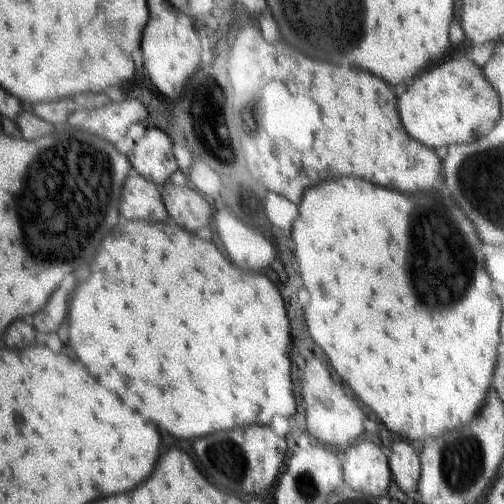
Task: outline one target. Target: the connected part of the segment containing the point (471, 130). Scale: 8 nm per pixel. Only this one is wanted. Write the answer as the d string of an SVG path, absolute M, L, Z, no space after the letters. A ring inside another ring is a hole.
M450 59L422 70L398 100L398 114L406 132L428 148L466 144L486 136L500 118L498 94L472 60Z

